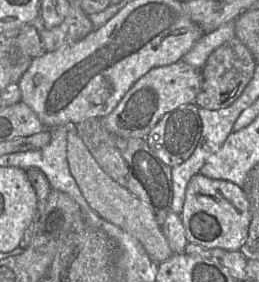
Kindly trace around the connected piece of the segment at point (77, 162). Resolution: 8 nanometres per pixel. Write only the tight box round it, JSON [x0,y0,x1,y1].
[67,126,173,264]

